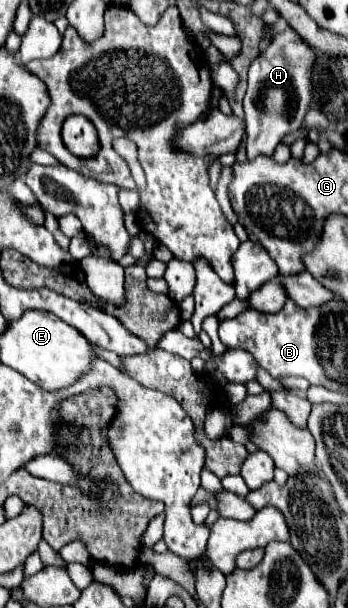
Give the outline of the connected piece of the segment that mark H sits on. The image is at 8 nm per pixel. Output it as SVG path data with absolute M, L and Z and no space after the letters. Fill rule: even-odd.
M293 29L277 33L265 53L261 53L249 67L249 89L245 95L245 105L255 105L251 111L245 111L247 123L247 159L259 155L271 155L273 149L287 133L295 133L303 125L307 113L307 103L313 95L311 71L315 53L305 45ZM275 105L275 107L271 107Z

